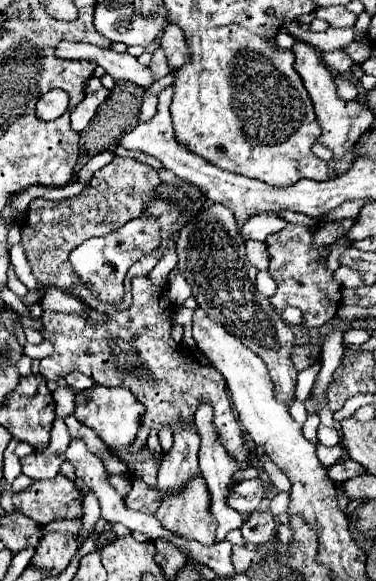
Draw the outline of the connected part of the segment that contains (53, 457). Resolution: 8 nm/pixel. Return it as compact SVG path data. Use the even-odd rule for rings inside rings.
M54 420L54 434L50 438L48 448L44 448L44 452L34 452L26 458L20 458L22 472L32 480L54 478L62 462L66 460L68 444L70 444L70 438L68 438L68 428L64 420Z

